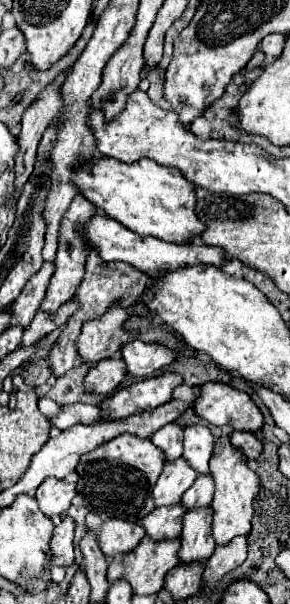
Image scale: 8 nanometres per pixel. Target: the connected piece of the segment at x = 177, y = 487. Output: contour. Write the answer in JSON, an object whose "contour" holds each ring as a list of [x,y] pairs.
{"contour":[[[184,458],[164,464],[164,470],[162,470],[156,486],[152,488],[154,506],[160,508],[160,506],[178,504],[182,494],[190,488],[190,484],[194,480],[196,480],[196,472],[186,464]]]}

